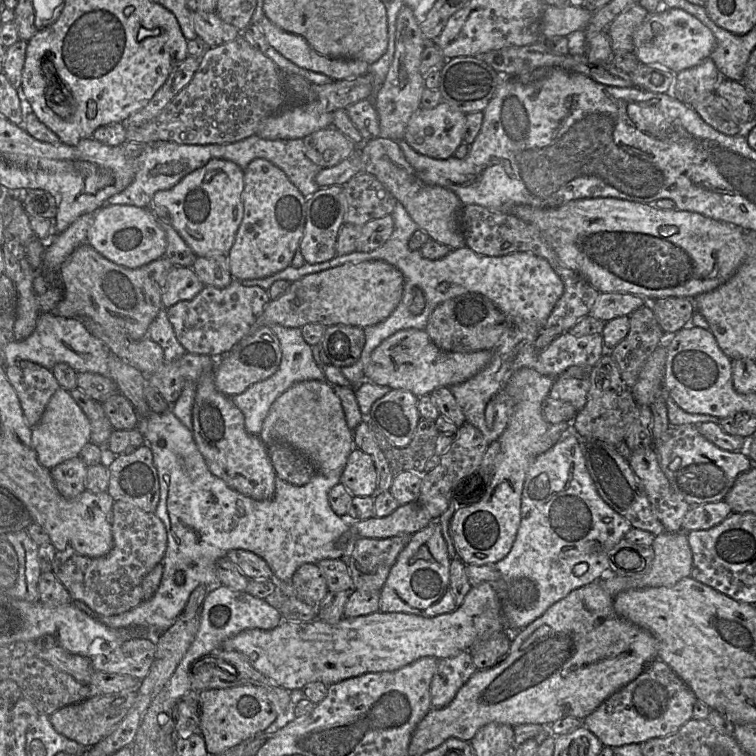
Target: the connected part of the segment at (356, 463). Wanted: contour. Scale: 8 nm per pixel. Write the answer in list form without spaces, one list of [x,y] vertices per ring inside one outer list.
[[[354,449],[342,471],[340,483],[353,497],[374,497],[378,492],[378,473],[371,456]]]

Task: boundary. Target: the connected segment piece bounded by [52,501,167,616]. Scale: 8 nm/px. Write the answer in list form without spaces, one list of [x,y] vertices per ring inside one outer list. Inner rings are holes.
[[[115,501],[111,511],[113,547],[104,556],[90,558],[74,551],[56,551],[52,572],[66,588],[72,600],[81,601],[104,616],[119,615],[143,602],[142,581],[156,565],[162,562],[167,549],[167,531],[155,513],[148,513],[123,501]]]

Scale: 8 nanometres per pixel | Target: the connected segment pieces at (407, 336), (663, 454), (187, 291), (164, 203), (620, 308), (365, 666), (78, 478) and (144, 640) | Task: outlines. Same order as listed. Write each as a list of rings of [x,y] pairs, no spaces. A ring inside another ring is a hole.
[[[408,328],[388,337],[371,353],[364,368],[366,381],[413,393],[416,397],[430,395],[438,387],[460,384],[484,369],[492,358],[491,350],[449,352],[439,348],[426,330]]]
[[[670,425],[668,431],[660,439],[653,440],[652,444],[652,447],[658,455],[660,467],[668,479],[672,490],[690,506],[723,500],[733,486],[736,478],[752,467],[752,462],[748,457],[740,453],[740,451],[725,451],[708,441],[700,434],[697,425]]]
[[[173,267],[162,285],[161,299],[164,308],[175,305],[179,301],[192,300],[205,285],[190,267]]]
[[[212,159],[205,166],[185,176],[173,188],[156,192],[151,212],[157,219],[168,219],[198,257],[212,254],[228,256],[244,216],[244,185],[244,170],[239,165],[230,160]]]
[[[600,293],[588,315],[603,322],[614,318],[630,316],[638,308],[650,304],[640,296],[629,293]]]
[[[482,583],[470,589],[463,604],[455,611],[433,618],[379,611],[355,618],[342,617],[334,624],[325,623],[317,618],[311,622],[282,621],[272,630],[244,630],[226,640],[223,650],[243,654],[255,670],[291,692],[302,690],[314,682],[322,682],[330,686],[368,673],[396,671],[424,657],[434,657],[438,660],[450,658],[460,652],[468,651],[475,642],[486,640],[502,631],[506,631],[506,626],[499,598],[491,584]]]
[[[79,456],[51,469],[53,482],[64,498],[74,499],[86,490],[86,470]]]
[[[139,637],[125,642],[110,642],[109,647],[104,645],[106,641],[96,638],[90,645],[89,660],[93,669],[97,672],[129,675],[137,680],[143,680],[153,664],[156,652],[156,640],[153,637]]]

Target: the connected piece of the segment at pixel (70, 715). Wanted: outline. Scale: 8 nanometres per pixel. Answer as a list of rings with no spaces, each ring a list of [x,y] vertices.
[[[137,688],[116,694],[89,697],[82,702],[59,709],[51,714],[49,719],[58,733],[88,748],[100,742],[124,719],[136,697]]]

